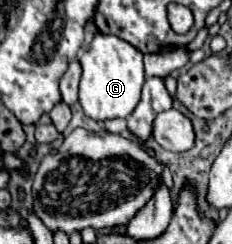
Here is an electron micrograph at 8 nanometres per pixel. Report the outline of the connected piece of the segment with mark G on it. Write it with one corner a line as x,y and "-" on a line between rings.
97,32
89,44
89,50
79,58
79,62
83,68
79,82
79,104
83,112
99,122
111,118
127,118
135,110
141,86
145,82
143,54
135,50
129,42
123,42
121,38

